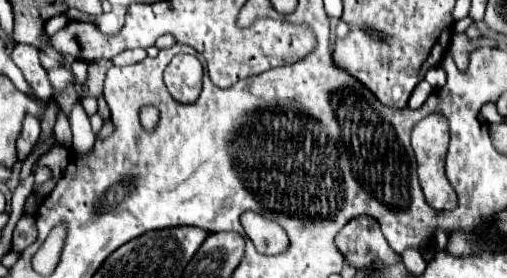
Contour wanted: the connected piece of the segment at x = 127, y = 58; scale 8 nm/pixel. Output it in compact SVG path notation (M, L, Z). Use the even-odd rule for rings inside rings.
M136 48L136 52L123 52L123 54L117 54L111 62L115 66L127 66L127 64L135 64L135 62L141 62L143 58L147 57L145 49Z

